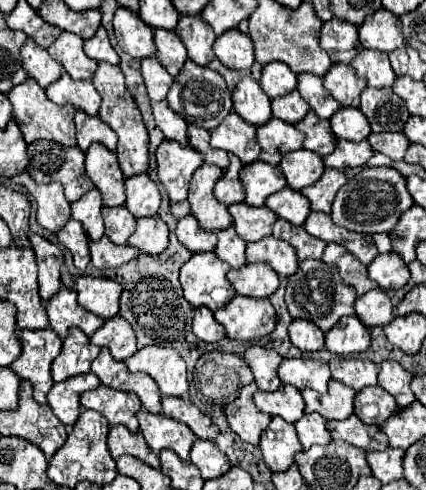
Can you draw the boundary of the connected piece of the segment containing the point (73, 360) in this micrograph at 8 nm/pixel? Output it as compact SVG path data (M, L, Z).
M69 329L69 337L63 341L63 349L51 365L53 381L65 381L73 375L89 373L91 361L97 357L97 353L99 347L93 345L81 329Z

